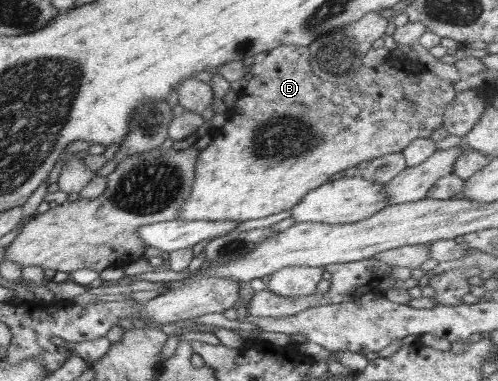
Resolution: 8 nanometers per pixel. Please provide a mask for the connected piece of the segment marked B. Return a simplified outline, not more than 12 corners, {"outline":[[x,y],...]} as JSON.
{"outline":[[257,53],[198,153],[186,221],[292,209],[443,128],[422,63],[345,83]]}

